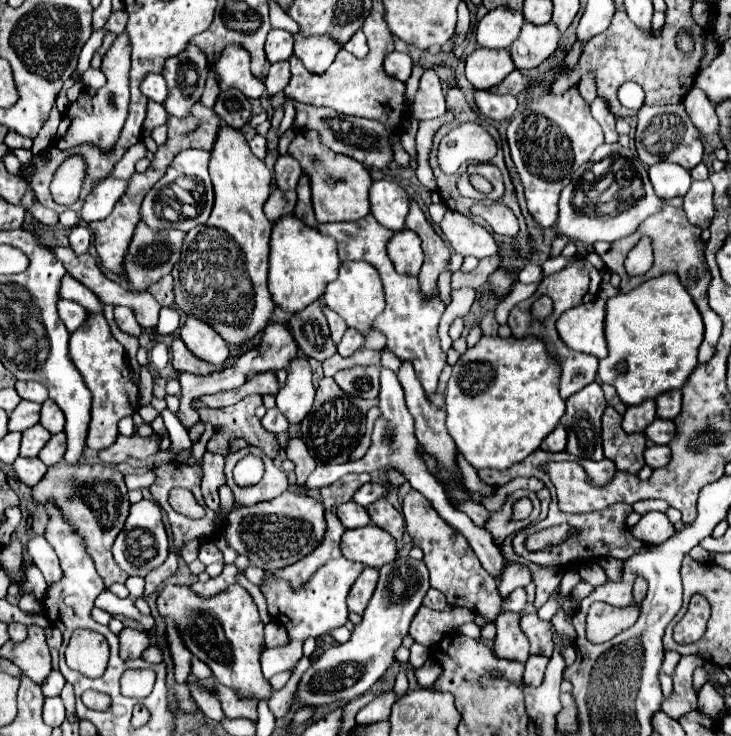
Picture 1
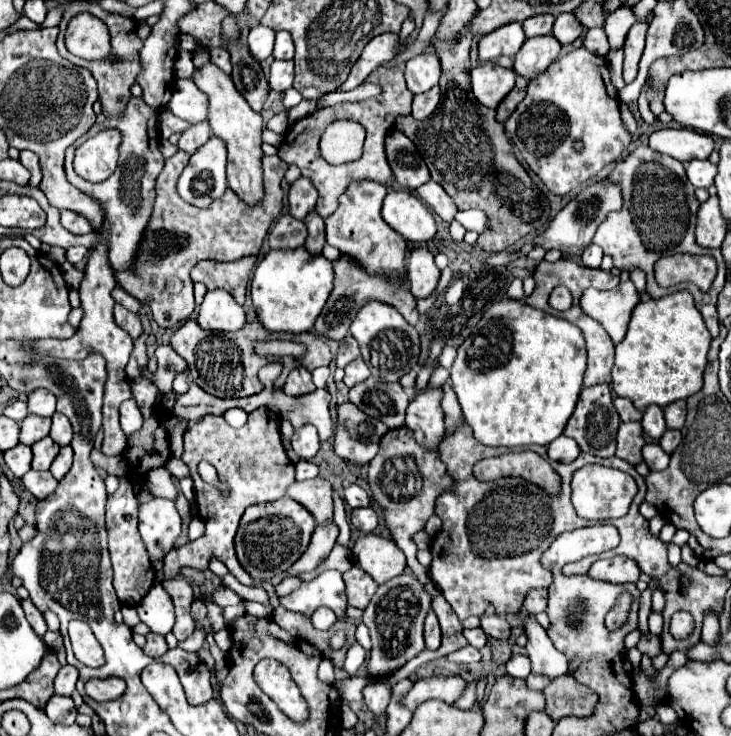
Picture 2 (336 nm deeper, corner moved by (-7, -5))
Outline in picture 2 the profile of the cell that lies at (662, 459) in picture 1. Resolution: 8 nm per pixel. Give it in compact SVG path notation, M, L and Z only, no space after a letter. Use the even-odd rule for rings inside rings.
M646 443L642 449L642 457L652 471L664 471L670 459L670 455L664 453L664 449L658 443Z

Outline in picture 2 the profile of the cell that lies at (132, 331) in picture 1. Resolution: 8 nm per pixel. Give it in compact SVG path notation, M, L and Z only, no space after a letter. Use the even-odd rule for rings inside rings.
M114 305L114 319L116 319L116 323L118 323L124 331L130 333L132 339L138 339L138 337L142 335L140 317L134 315L134 313L130 313L126 307L122 307L122 305Z

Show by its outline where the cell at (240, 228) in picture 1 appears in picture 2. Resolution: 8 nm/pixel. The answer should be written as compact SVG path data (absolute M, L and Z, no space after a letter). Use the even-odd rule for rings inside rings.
M206 63L200 69L194 71L194 83L204 91L210 99L210 127L216 137L222 137L228 145L228 187L236 191L238 197L242 197L248 205L254 205L264 195L262 189L262 173L260 173L260 159L262 159L262 117L260 113L252 111L248 101L236 91L232 77L218 69L214 63Z

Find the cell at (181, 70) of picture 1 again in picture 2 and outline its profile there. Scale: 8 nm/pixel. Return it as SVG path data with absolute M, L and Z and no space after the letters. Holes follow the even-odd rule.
M200 123L200 125L192 125L190 129L186 129L178 141L178 147L182 151L186 151L188 155L196 153L206 141L210 139L210 125L208 123Z

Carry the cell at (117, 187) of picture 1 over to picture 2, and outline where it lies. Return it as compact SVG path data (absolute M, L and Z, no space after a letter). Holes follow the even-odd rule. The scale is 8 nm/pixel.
M62 211L62 225L74 235L86 235L92 231L88 221L84 221L84 217L80 217L78 213L72 213L72 211Z

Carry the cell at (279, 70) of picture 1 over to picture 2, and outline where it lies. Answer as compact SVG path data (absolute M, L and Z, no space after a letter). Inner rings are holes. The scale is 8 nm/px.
M274 61L270 67L270 89L284 93L294 81L294 61Z

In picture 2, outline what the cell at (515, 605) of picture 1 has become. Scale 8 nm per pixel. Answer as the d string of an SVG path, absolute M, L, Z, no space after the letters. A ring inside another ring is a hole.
M476 627L476 629L464 629L464 637L476 649L482 649L488 643L488 637L486 637L486 633L480 627Z

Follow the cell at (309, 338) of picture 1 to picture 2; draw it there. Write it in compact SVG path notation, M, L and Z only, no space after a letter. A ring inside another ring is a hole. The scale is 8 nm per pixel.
M340 253L340 257L336 261L332 261L332 265L334 265L334 289L332 289L320 317L316 319L316 325L314 325L314 329L320 335L328 335L330 339L342 341L346 337L348 327L354 321L356 313L370 301L380 301L380 303L392 305L404 315L404 319L410 325L418 325L420 313L416 311L416 299L410 293L410 285L408 285L406 277L400 281L392 281L390 277L384 277L384 275L370 275L356 261L352 261L346 253Z

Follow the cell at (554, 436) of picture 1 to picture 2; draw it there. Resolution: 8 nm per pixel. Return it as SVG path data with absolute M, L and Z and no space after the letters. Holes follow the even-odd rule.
M560 435L558 439L554 439L548 445L548 457L552 461L560 461L560 463L572 463L576 457L580 455L580 447L576 445L576 441Z

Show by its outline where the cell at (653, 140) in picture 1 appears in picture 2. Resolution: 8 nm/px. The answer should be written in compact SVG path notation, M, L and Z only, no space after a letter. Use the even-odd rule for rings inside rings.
M660 129L650 135L650 147L658 153L670 155L682 163L692 159L708 159L714 151L710 135L692 129Z

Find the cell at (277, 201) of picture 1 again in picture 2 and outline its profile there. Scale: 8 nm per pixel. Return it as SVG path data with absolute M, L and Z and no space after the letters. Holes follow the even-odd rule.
M292 215L278 217L276 225L270 231L270 249L298 249L304 247L308 233L304 221L296 221Z

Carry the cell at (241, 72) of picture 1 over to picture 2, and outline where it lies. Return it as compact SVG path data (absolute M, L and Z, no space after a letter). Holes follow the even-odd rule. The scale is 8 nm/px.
M256 25L250 29L248 33L248 47L252 51L252 55L258 61L264 61L272 55L272 47L274 47L274 31L266 25Z

